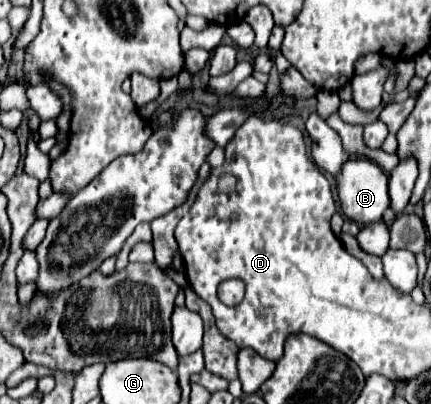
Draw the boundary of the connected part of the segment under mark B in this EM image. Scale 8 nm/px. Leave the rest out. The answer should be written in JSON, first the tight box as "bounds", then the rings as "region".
{"bounds":[337,159,389,223],"region":[[[351,159],[345,163],[341,175],[337,177],[339,181],[339,201],[343,213],[357,221],[357,223],[375,223],[383,217],[383,213],[389,209],[389,191],[387,191],[387,173],[379,167],[373,165],[371,159]]]}

